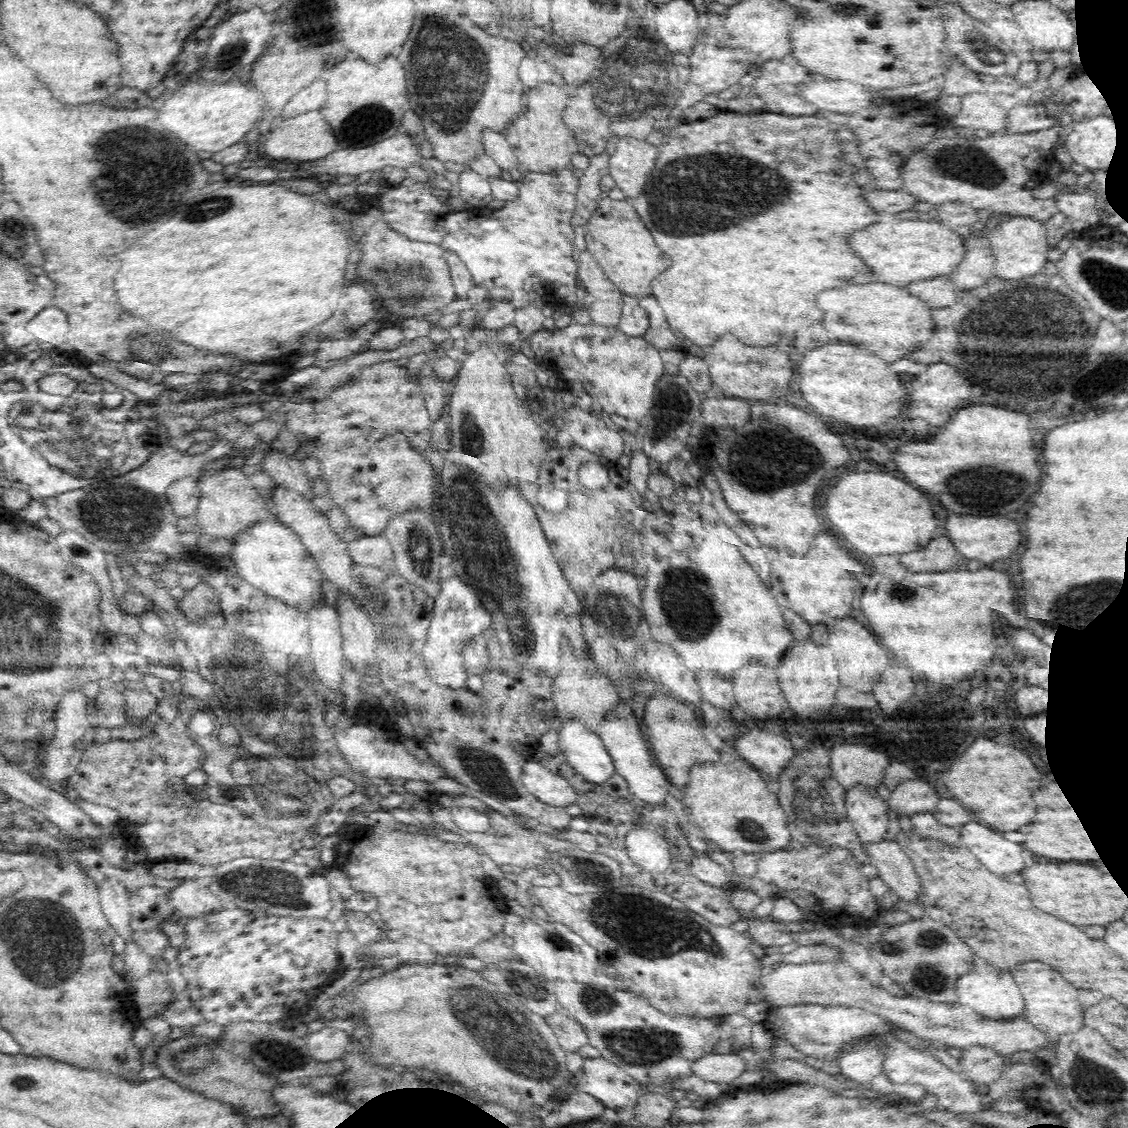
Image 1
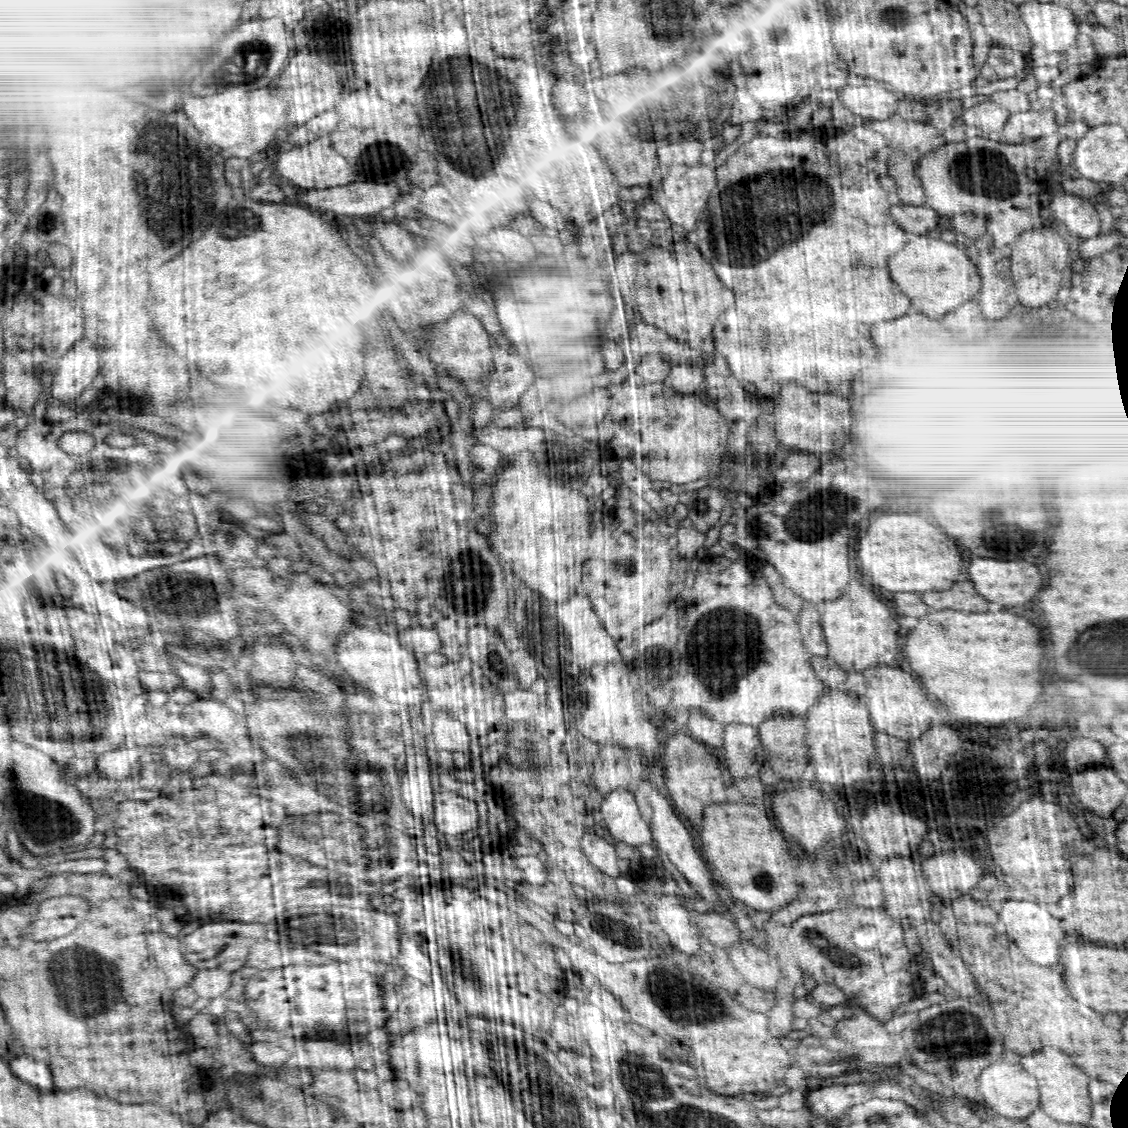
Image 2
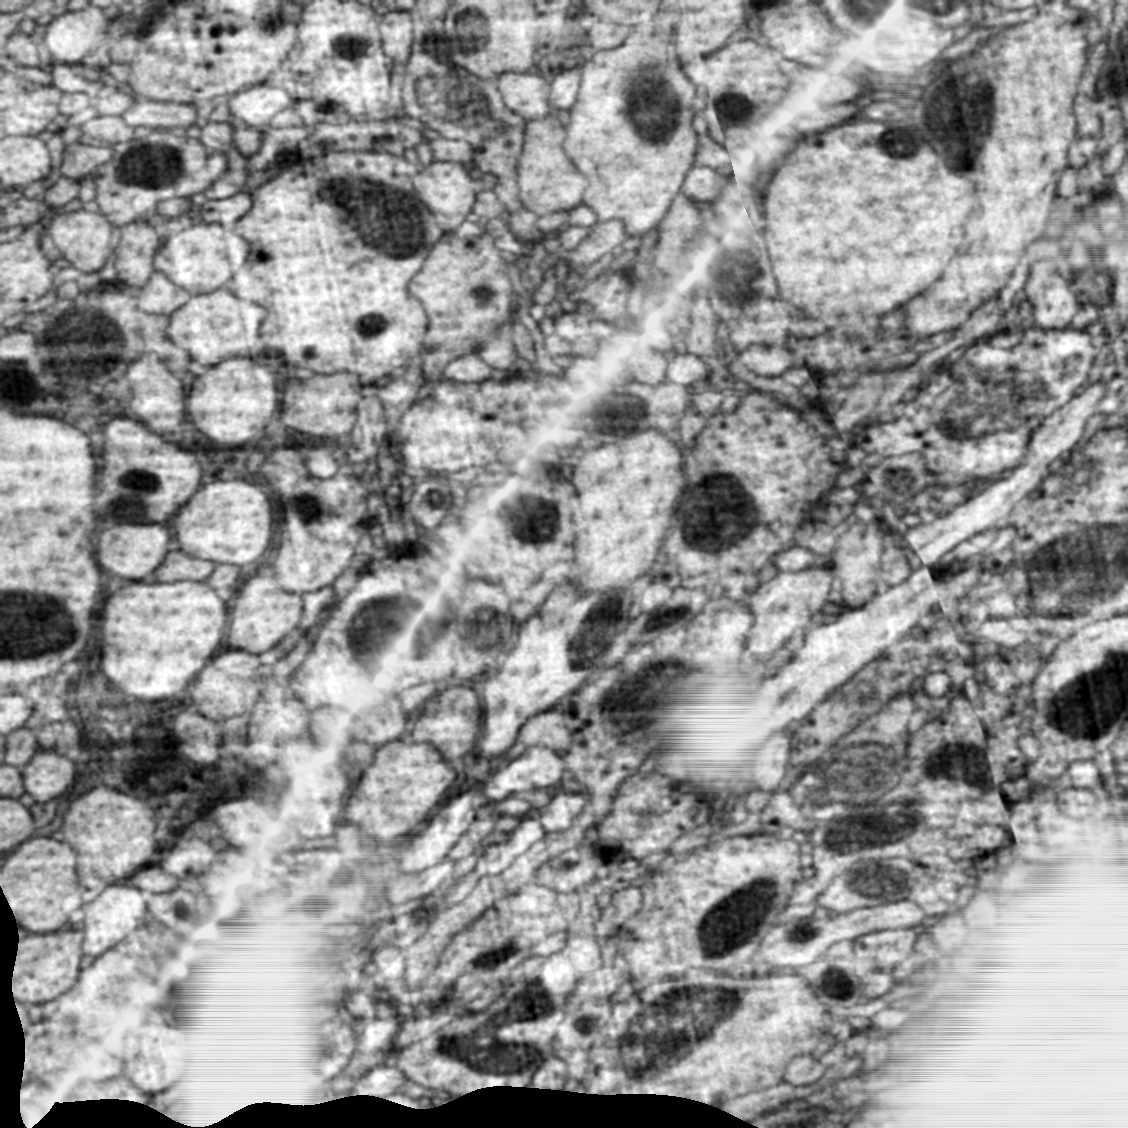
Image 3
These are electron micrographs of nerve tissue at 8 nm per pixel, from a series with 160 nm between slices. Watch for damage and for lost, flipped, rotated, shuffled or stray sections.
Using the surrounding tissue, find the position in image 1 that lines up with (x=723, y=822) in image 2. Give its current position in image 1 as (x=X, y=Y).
(x=705, y=777)

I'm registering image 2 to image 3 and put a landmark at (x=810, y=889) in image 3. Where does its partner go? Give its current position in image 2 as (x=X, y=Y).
(x=384, y=934)

